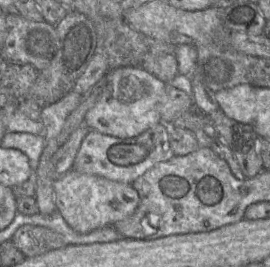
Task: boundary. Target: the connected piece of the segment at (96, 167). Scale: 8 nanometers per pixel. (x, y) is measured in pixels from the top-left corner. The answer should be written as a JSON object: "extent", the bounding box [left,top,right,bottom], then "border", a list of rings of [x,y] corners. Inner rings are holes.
{"extent":[73,122,175,184],"border":[[[164,122],[132,138],[117,138],[89,130],[76,155],[73,170],[115,182],[132,184],[157,163],[168,161],[175,156],[169,139],[170,127]]]}

